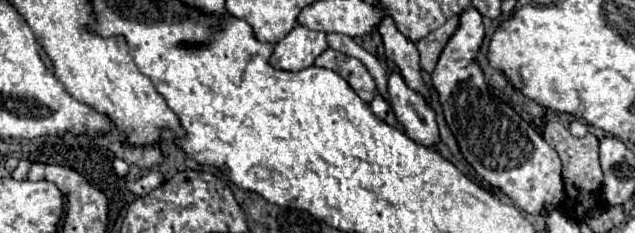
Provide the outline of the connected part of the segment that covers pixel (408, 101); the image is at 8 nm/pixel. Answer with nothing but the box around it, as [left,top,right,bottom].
[389,75,439,147]

